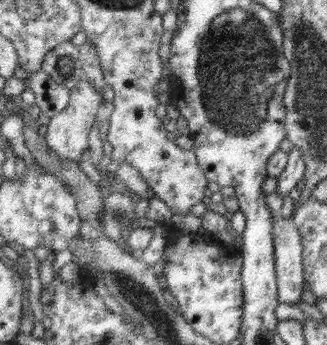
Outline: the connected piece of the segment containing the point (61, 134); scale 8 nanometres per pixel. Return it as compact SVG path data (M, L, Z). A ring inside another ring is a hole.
M82 79L72 91L70 91L70 100L68 106L52 118L48 126L48 132L44 137L44 144L47 150L57 152L58 156L67 158L68 160L80 160L83 151L89 147L88 136L91 133L92 126L98 116L98 108L102 102L102 94L98 93L92 83L87 79Z

